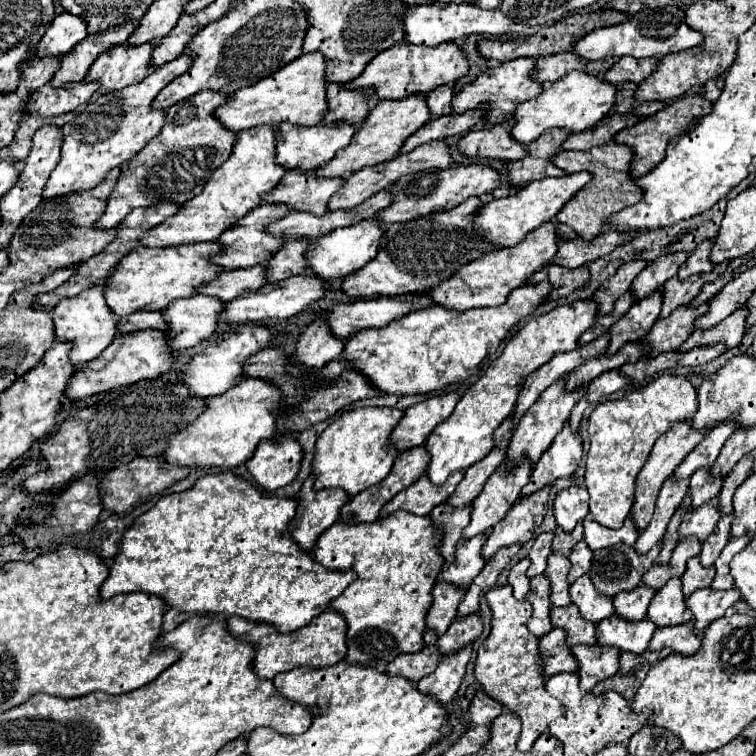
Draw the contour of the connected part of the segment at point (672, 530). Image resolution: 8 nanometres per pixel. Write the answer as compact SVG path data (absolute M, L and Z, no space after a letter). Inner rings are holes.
M687 495L687 497L681 501L679 509L677 509L675 515L671 517L669 527L667 527L667 533L665 533L665 537L663 537L663 549L661 549L661 553L659 553L659 557L657 557L657 563L667 563L667 559L671 559L671 553L673 553L677 541L679 541L679 525L681 525L681 519L683 519L683 515L687 513L689 507L691 507L691 495Z

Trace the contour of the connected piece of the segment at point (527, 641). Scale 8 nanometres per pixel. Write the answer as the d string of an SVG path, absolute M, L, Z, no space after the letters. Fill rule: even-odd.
M511 585L487 591L487 601L493 611L491 635L477 651L475 677L489 697L503 703L507 711L519 715L523 729L517 747L519 751L529 751L535 739L549 727L549 723L563 713L563 703L551 697L545 689L543 667L539 667L539 637L531 635L531 631L527 629L531 603L527 599L517 601L513 597Z

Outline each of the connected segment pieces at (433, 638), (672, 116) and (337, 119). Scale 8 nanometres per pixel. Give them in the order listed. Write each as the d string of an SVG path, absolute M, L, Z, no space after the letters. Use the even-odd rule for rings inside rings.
M427 629L425 647L419 653L395 657L393 663L387 667L387 673L403 675L409 681L419 681L419 679L431 675L439 661L441 661L441 655L439 655L439 647L437 647L437 633L433 629Z
M695 95L695 97L681 97L673 103L669 103L667 107L663 107L661 111L657 111L653 117L647 117L639 123L635 123L633 127L627 127L623 131L619 131L619 135L615 135L615 143L621 143L621 145L627 145L633 149L633 161L631 161L631 167L629 167L629 173L631 177L637 179L637 175L645 175L647 171L651 171L663 157L665 157L665 149L669 145L669 141L681 133L685 133L689 129L691 123L685 123L685 115L689 115L691 119L699 119L701 113L707 113L705 107L703 107L705 99L703 95Z
M329 83L327 109L323 123L355 123L359 127L369 113L369 95L365 91L347 91L339 83Z

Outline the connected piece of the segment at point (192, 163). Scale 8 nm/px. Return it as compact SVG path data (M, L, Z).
M201 91L169 107L161 133L153 137L129 161L129 169L119 175L113 193L107 197L105 213L97 219L95 227L113 229L135 207L151 207L161 201L173 201L181 207L199 195L211 173L231 155L235 145L235 133L213 117L213 111L223 103L223 93Z

